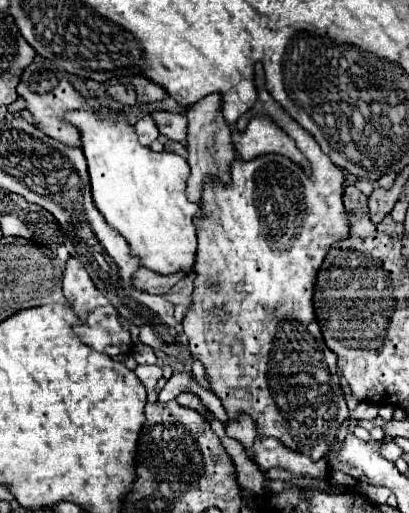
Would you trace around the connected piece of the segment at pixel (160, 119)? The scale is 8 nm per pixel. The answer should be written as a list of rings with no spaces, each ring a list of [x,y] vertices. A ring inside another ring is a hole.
[[[153,112],[151,116],[163,136],[185,146],[185,138],[187,138],[187,118],[185,116],[171,114],[171,112]]]

